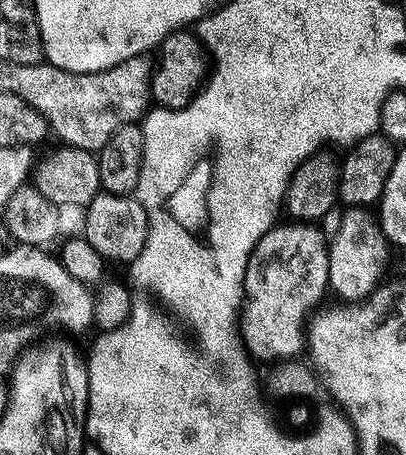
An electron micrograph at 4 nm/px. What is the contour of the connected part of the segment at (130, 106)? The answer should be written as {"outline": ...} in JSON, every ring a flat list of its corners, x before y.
{"outline":[[138,56,122,61,110,70,97,71,94,74,76,74,68,71,70,77,70,117,49,117,47,126,62,137,67,146,85,151,98,152,112,137,116,129,126,124,139,122,149,110,152,103,151,77,156,66,155,60,149,56]]}

